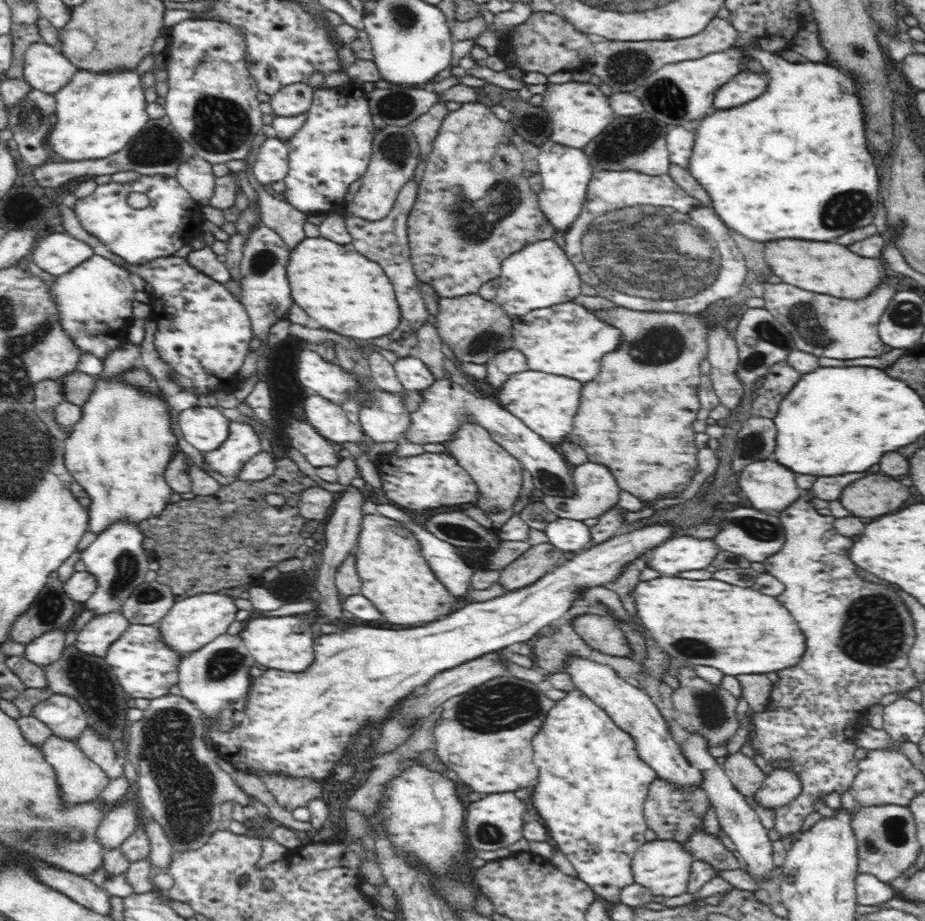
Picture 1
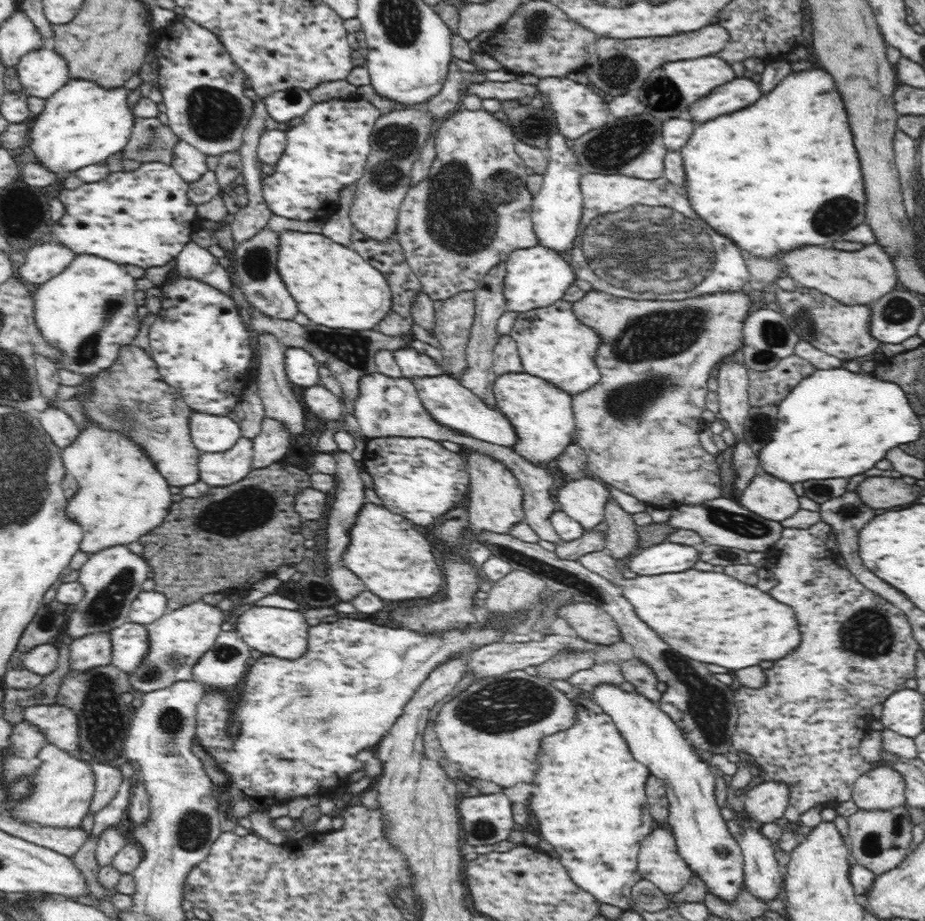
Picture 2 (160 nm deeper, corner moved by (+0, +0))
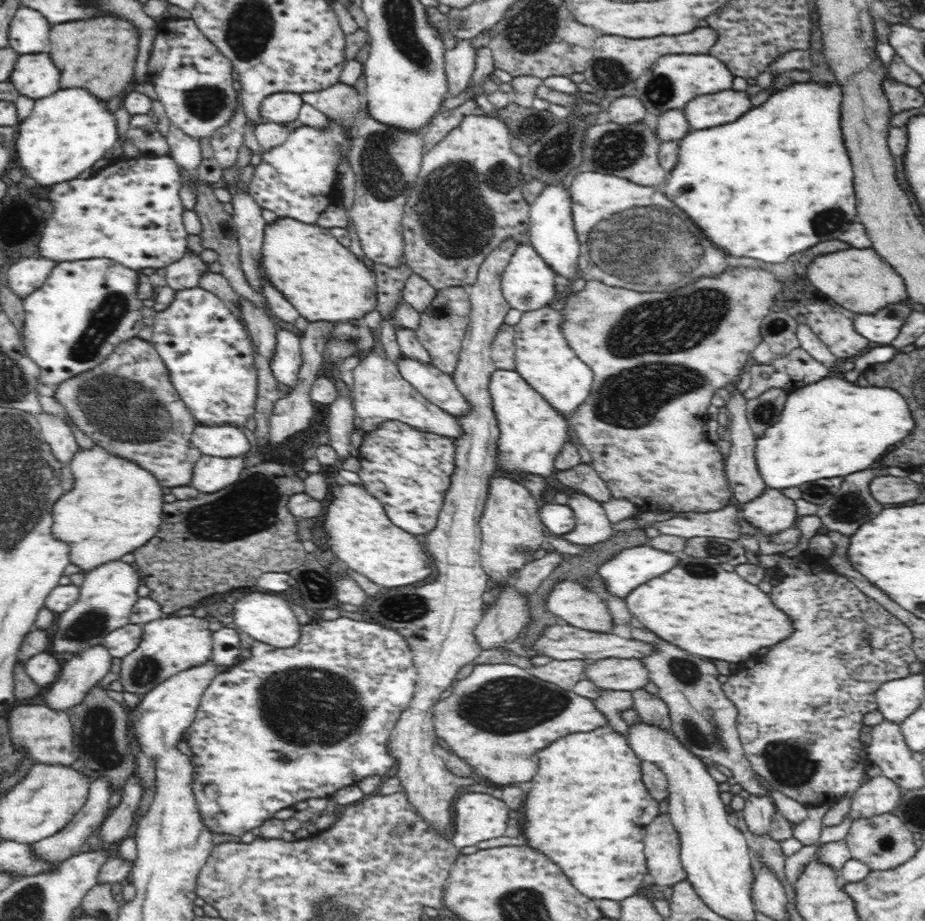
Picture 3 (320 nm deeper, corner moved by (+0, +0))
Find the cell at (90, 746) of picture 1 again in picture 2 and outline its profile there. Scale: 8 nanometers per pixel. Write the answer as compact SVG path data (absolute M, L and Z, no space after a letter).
M82 752L79 758L83 758L86 762L90 762L95 782L95 791L90 803L89 812L96 814L100 812L104 806L108 806L110 801L116 796L120 784L122 784L123 770L112 764L102 764L101 762L93 762L91 756Z

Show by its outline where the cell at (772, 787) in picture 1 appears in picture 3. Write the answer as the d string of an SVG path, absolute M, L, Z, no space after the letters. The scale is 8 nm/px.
M752 796L745 800L743 815L750 832L763 836L769 832L773 814L778 811L772 797Z

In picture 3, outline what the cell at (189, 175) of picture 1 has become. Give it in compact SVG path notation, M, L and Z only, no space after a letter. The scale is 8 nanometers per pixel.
M170 123L167 133L169 154L179 168L194 172L202 164L201 146L199 140L188 136L178 126Z

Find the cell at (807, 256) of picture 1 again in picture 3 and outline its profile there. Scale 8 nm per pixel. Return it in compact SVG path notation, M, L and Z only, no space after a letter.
M848 248L842 252L818 256L818 260L808 266L808 280L814 284L817 292L840 306L848 306L846 310L856 314L872 314L888 304L906 300L902 276L890 264L886 264L872 248Z

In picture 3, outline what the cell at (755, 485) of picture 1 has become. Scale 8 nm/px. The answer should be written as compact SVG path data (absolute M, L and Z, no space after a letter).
M768 488L768 490L766 490L759 498L744 504L741 513L750 524L759 528L758 535L770 536L771 540L773 540L774 536L778 535L780 532L794 525L797 518L795 501L782 495L782 491L772 490L772 488Z

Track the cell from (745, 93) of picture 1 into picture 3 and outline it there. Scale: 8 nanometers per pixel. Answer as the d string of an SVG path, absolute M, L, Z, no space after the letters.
M726 90L693 98L683 110L692 130L704 130L738 120L752 107L746 91Z

